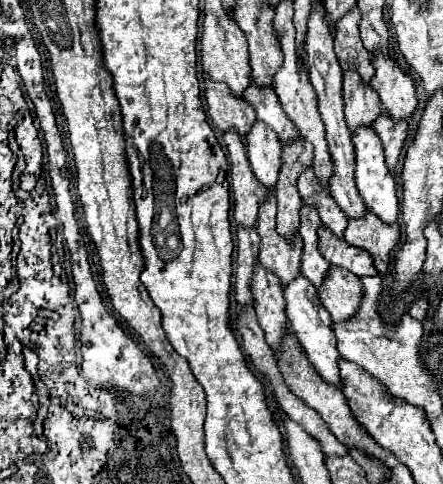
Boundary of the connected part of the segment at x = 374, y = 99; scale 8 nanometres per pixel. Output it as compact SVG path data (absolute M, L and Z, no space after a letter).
M344 71L344 115L348 129L354 131L354 127L360 125L372 125L372 121L380 115L380 99L378 93L362 83L360 75L356 71Z

